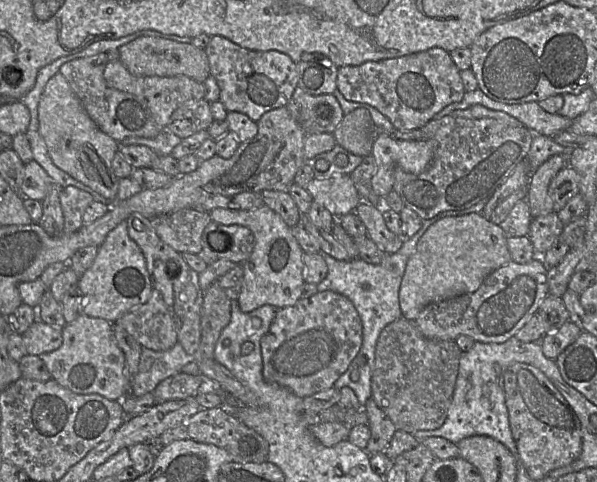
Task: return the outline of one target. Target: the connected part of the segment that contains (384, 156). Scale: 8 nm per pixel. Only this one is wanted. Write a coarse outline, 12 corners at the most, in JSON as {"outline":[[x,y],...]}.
{"outline":[[375,136],[372,189],[384,199],[395,168],[422,173],[434,158],[428,140]]}

